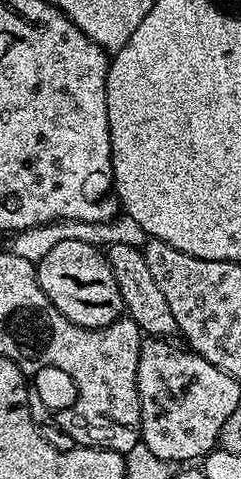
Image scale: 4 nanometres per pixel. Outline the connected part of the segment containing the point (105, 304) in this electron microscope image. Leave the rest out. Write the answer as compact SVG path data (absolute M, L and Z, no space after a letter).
M63 240L36 267L39 288L67 320L98 330L122 317L125 305L119 296L119 284L115 284L115 272L111 272L108 257L98 247L81 240Z

